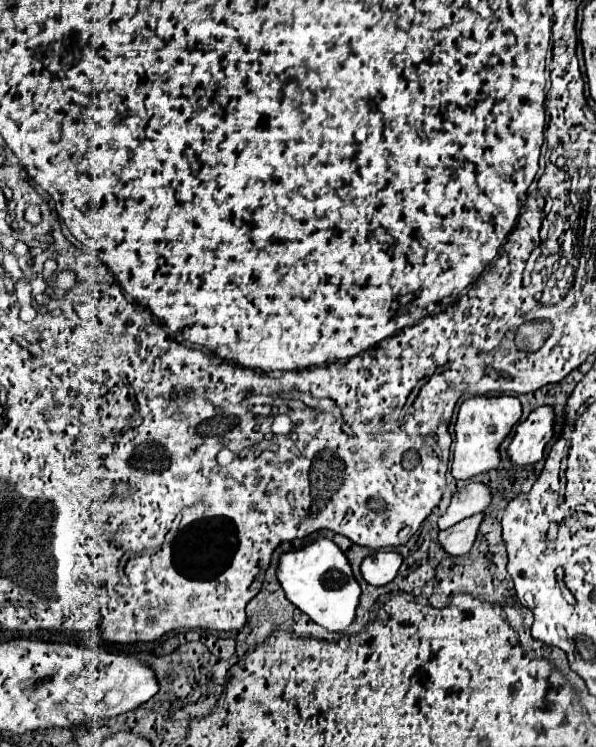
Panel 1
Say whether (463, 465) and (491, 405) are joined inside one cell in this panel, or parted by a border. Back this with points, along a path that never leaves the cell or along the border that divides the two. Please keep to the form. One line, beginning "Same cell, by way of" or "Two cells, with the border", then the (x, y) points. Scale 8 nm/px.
Same cell, by way of (481, 426)

